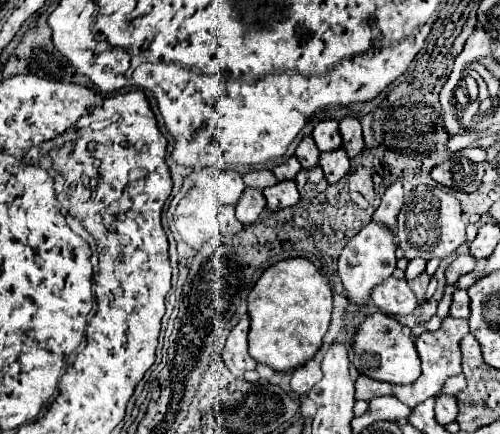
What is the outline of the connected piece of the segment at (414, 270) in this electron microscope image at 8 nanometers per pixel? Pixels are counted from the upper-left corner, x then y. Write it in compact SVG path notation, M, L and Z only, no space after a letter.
M410 259L408 261L408 267L406 267L406 279L408 281L412 281L414 277L418 277L420 273L422 273L422 269L426 269L426 261L422 261L422 259Z

